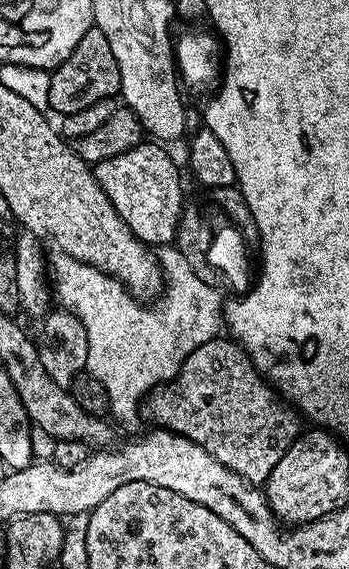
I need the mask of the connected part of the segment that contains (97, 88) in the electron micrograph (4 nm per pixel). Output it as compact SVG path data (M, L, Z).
M98 28L85 32L85 36L81 36L81 40L77 40L77 48L73 48L73 52L69 52L67 59L50 71L50 75L48 107L52 111L55 109L56 115L59 116L81 112L81 108L89 108L89 104L93 104L97 100L115 98L120 93L121 68L117 68L117 59L113 56L113 48L109 45L105 32L101 32Z

